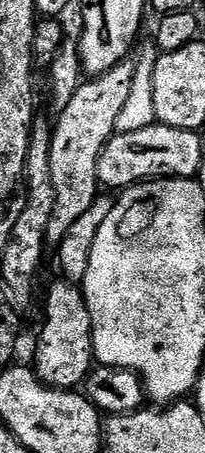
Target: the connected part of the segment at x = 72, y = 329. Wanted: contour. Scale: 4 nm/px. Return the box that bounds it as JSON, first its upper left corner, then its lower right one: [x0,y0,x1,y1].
[34,282,96,388]

